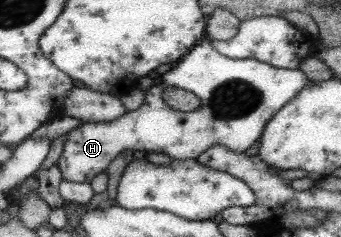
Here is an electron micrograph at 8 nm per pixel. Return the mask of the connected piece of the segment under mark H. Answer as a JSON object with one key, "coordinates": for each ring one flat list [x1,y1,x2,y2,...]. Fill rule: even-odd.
{"coordinates":[[204,37,189,48,174,67,161,74,159,85,151,86,144,91,143,103,136,110,127,111,110,122,80,123,69,130,65,134,62,152,55,165,61,172,62,181,89,184,97,174,106,171,106,166,122,150,162,152,170,159,195,159,211,144,221,144,233,151,242,152,259,140,265,124,274,116,274,112,278,112,288,100,311,83,314,82,308,80,308,77,298,69,276,68,254,59,228,58,212,48,209,40],[168,87,182,89,197,96,200,104,198,110,179,111,168,107,163,102,163,92]]}

